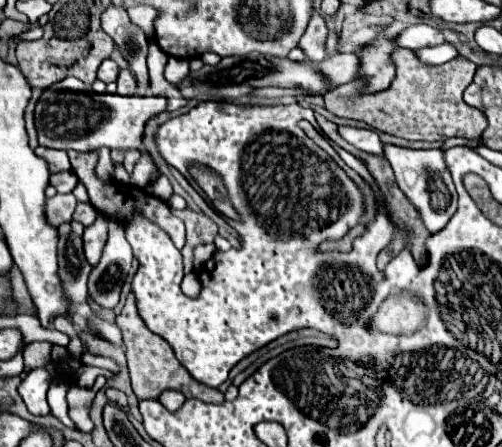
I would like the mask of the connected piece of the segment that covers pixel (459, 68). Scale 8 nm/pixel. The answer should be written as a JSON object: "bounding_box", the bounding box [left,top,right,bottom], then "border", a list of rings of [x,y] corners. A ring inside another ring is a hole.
{"bounding_box":[324,47,486,145],"border":[[[402,47],[392,53],[392,61],[396,63],[396,79],[388,91],[380,95],[356,95],[356,99],[352,99],[350,95],[356,91],[356,81],[350,81],[344,87],[328,91],[328,95],[324,95],[324,107],[336,117],[364,121],[376,131],[408,141],[434,143],[450,137],[464,137],[476,145],[482,145],[482,131],[486,129],[484,113],[468,107],[462,99],[464,89],[470,85],[476,73],[476,65],[472,61],[458,57],[444,65],[428,67],[418,61],[414,51]]]}

